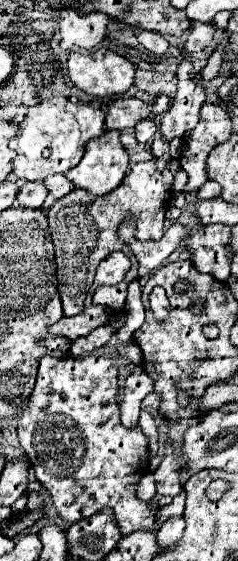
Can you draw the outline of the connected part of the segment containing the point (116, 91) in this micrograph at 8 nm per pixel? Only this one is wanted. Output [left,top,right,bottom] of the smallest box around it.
[68,48,134,96]

